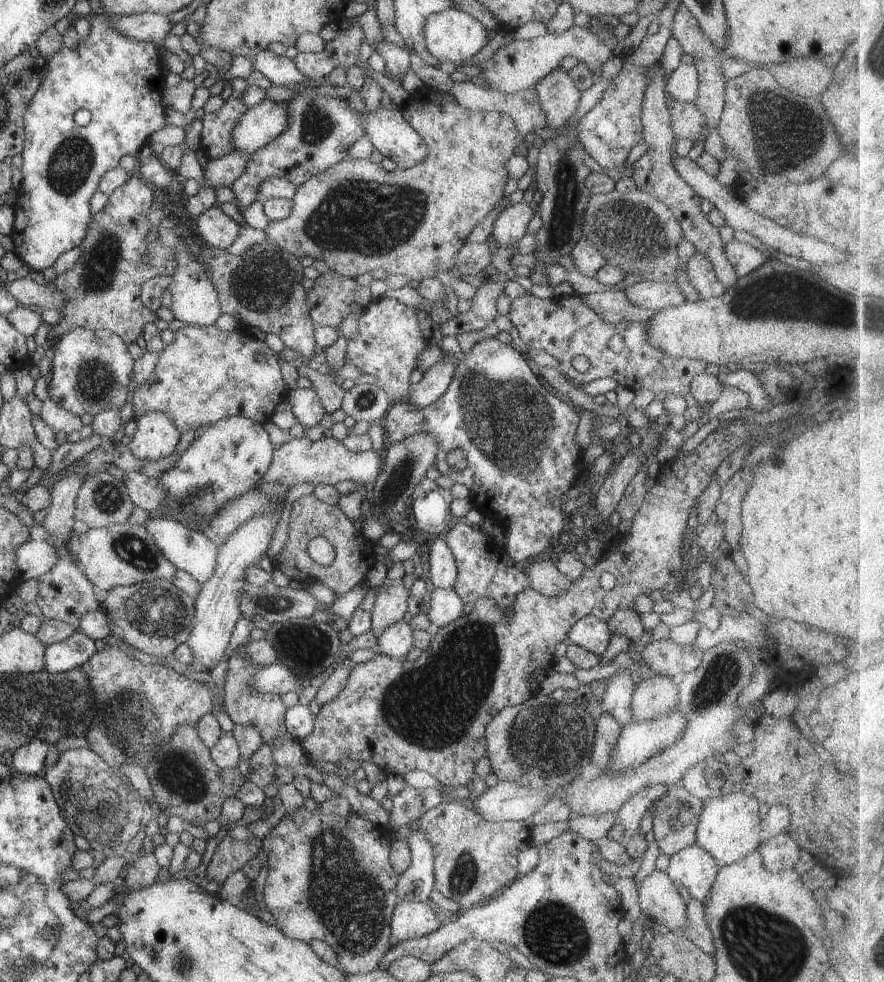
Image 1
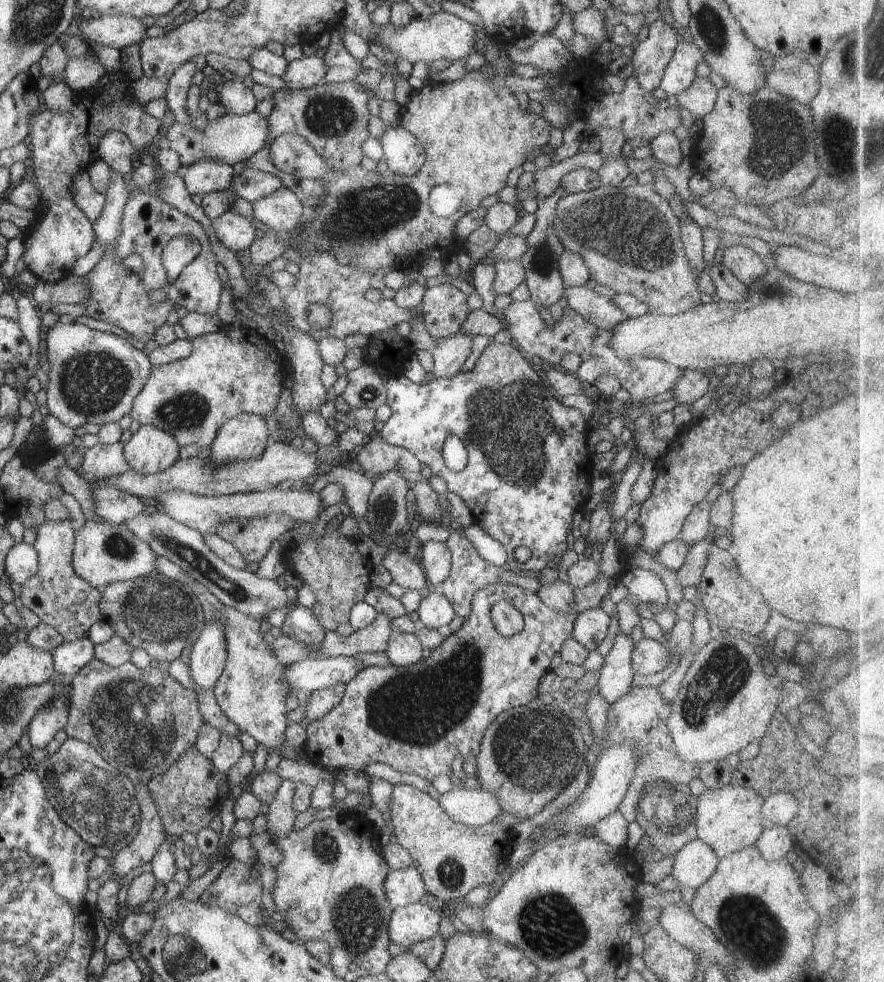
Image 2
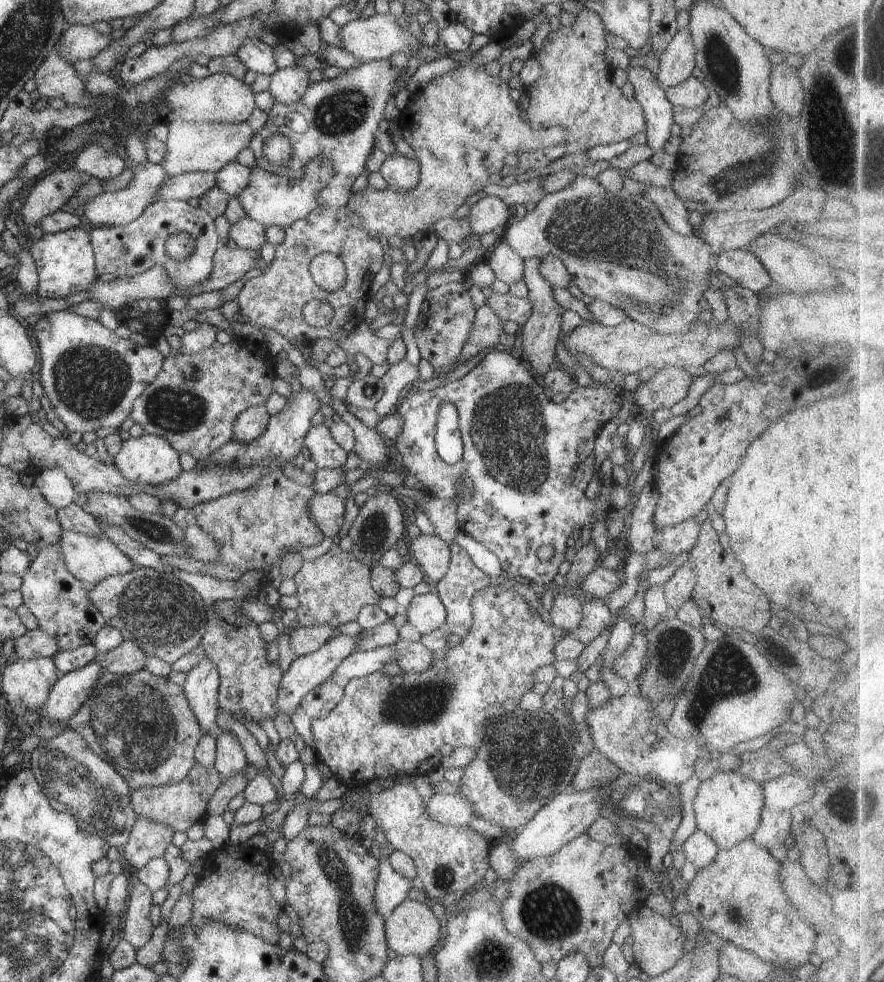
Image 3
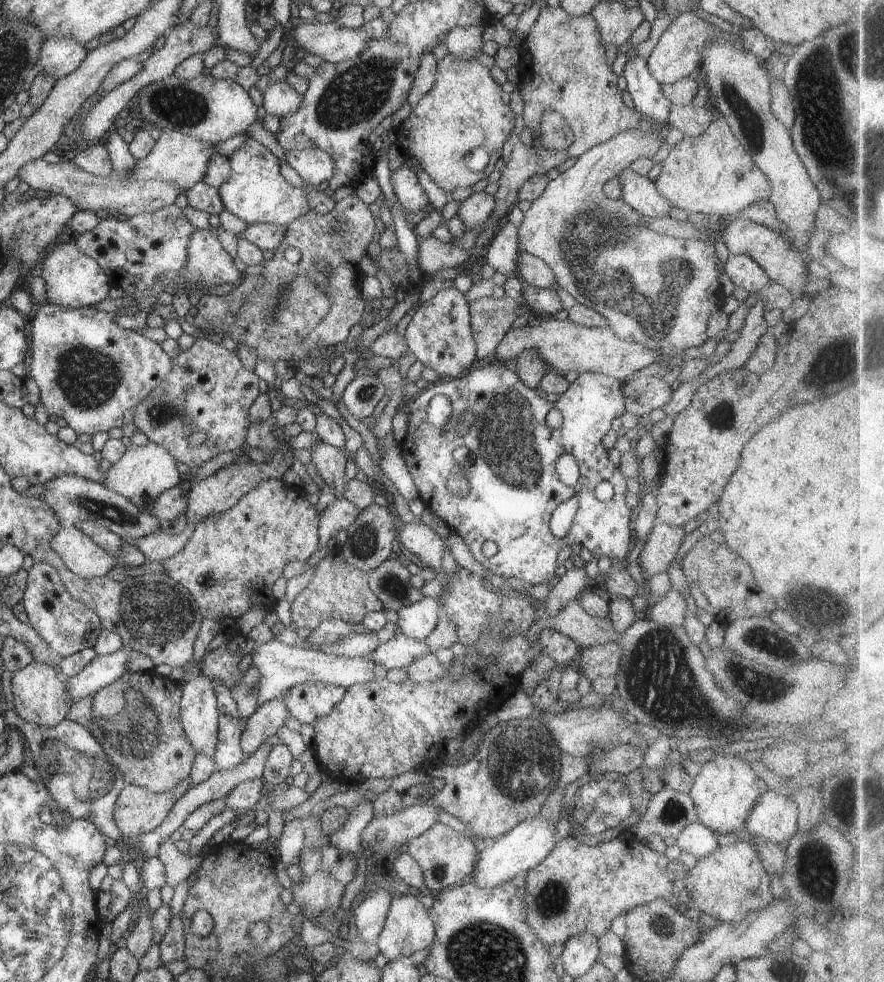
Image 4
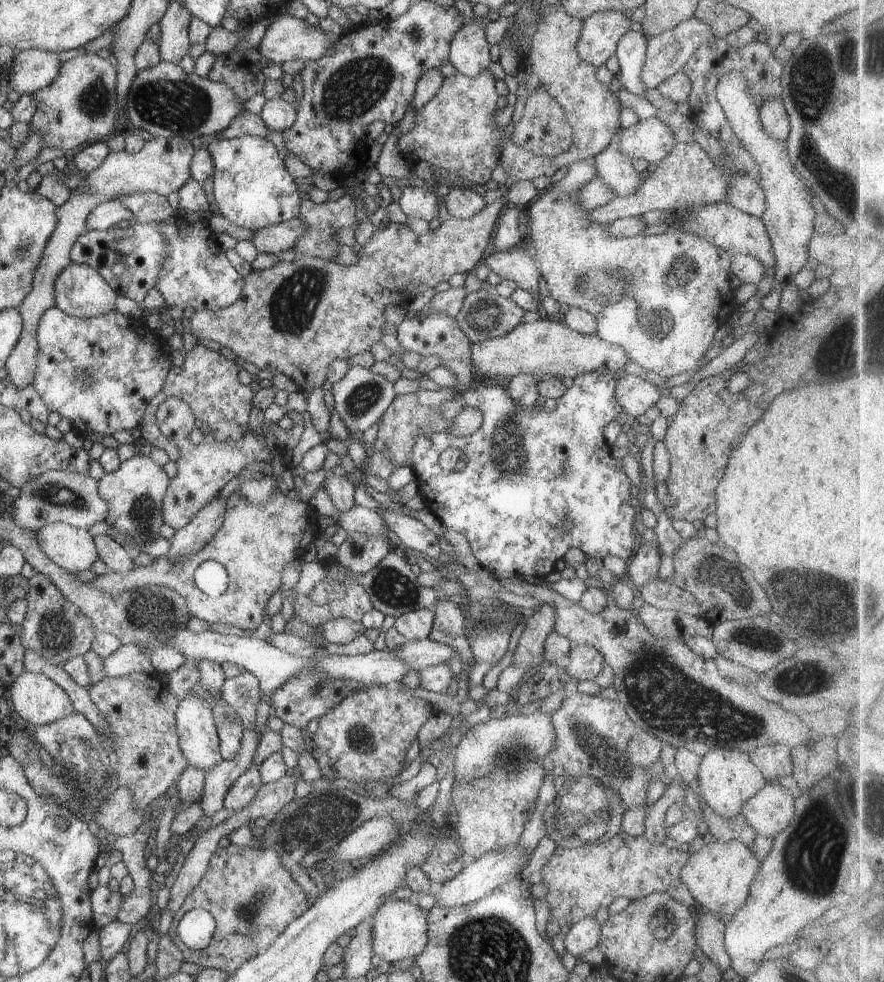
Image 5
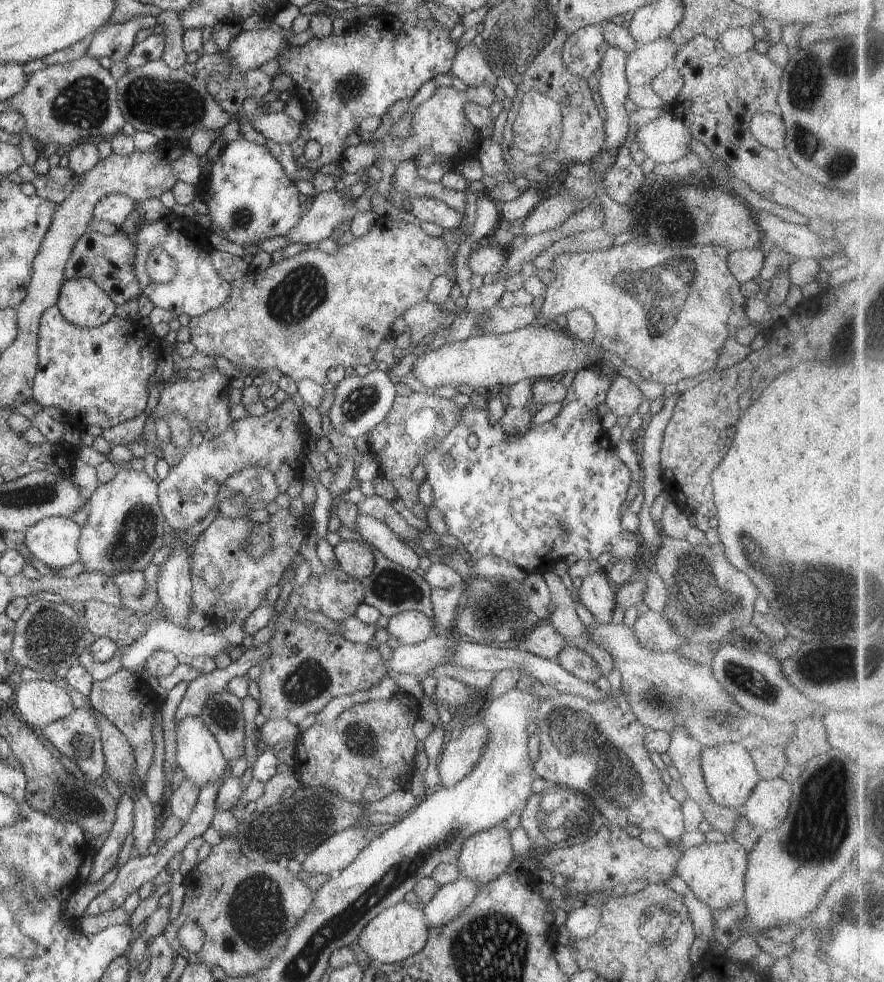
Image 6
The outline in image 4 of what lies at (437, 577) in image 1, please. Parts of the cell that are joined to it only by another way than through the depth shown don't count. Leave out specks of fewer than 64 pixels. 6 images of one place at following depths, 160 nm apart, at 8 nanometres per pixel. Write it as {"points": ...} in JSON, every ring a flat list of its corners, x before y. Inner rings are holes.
{"points":[[414,518,400,528,400,542,404,548,418,556,421,562,441,573,445,542,436,531]]}

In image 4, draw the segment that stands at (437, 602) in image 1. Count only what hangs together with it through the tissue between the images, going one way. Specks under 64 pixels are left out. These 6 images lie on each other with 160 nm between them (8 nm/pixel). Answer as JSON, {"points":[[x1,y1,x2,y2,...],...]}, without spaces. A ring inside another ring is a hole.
{"points":[[432,597,405,606,397,613,397,628,400,628,402,634,417,641,423,641,440,622,438,604]]}

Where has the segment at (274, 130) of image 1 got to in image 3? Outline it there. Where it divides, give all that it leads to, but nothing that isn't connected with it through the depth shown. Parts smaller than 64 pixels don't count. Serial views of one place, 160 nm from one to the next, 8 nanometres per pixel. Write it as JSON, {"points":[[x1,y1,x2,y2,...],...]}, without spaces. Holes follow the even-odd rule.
{"points":[[176,119,168,124,166,154,161,165,171,177,196,171,217,173,226,163,236,160,236,155,251,143,254,134,247,122,243,123,191,123]]}

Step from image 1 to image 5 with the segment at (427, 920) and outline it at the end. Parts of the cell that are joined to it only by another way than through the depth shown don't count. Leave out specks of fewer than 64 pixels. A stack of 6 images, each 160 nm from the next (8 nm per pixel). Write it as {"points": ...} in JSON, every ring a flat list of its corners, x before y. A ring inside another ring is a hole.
{"points":[[389,900,380,906,372,919,372,951,392,964,405,959,414,960,424,953,428,940,427,911,407,900]]}

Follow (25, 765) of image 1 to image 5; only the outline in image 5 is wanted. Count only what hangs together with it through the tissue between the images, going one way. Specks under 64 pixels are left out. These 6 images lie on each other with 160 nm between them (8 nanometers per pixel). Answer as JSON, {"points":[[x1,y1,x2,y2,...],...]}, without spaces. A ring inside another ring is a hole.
{"points":[[138,644,121,645,116,652,103,659,104,672,108,678,118,678,133,673,155,675,148,652]]}

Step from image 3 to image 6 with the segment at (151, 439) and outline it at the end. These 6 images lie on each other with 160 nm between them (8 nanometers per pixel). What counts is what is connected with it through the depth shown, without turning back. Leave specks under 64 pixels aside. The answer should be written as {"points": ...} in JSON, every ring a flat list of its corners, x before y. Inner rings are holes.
{"points":[[118,470,116,476,111,481,108,481,106,484,99,485,99,487,94,491,94,494,92,494,92,496,87,500,87,519,83,525,80,525,81,533,79,538,79,561,84,565,83,570,87,573,101,572,112,578,114,573,119,573,123,570,143,571,150,564,150,562,153,562,153,556,156,554,156,551,164,546,163,533,166,529,165,518,162,514,158,497,158,486,150,480,150,476,146,476,146,474,144,474,144,471]]}

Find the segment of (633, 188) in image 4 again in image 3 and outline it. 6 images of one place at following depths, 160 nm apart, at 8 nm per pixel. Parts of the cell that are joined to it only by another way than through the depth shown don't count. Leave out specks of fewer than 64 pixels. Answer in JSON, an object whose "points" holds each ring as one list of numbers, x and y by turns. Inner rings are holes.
{"points":[[651,185,646,192,640,195,657,206,662,218,672,230,684,236,692,234,693,228,688,221,689,211,684,206,683,200,678,198,671,188]]}

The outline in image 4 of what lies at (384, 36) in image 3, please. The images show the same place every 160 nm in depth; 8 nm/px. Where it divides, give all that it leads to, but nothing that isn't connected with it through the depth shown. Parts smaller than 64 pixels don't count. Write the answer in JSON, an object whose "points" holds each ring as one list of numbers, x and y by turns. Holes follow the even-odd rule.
{"points":[[301,22,288,36,292,36,296,50,314,54,326,63,339,63,354,58,367,47,369,39,363,29,350,30,336,22]]}

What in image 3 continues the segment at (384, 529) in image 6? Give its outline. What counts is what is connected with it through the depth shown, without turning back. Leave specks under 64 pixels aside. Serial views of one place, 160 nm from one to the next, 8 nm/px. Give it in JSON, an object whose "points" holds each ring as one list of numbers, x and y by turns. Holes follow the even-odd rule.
{"points":[[331,491,324,495,316,493,307,502,309,515,326,538,334,538,340,532,346,514,344,504,345,500]]}

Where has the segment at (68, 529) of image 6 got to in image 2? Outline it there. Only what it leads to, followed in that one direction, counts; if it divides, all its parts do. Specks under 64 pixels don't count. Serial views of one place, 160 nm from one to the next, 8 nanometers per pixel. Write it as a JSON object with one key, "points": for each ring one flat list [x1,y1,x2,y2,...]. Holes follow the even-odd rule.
{"points":[[91,519,75,532,72,566,77,576,95,588,144,578,156,572,156,558,148,542,136,538,136,534,126,524,106,524]]}

